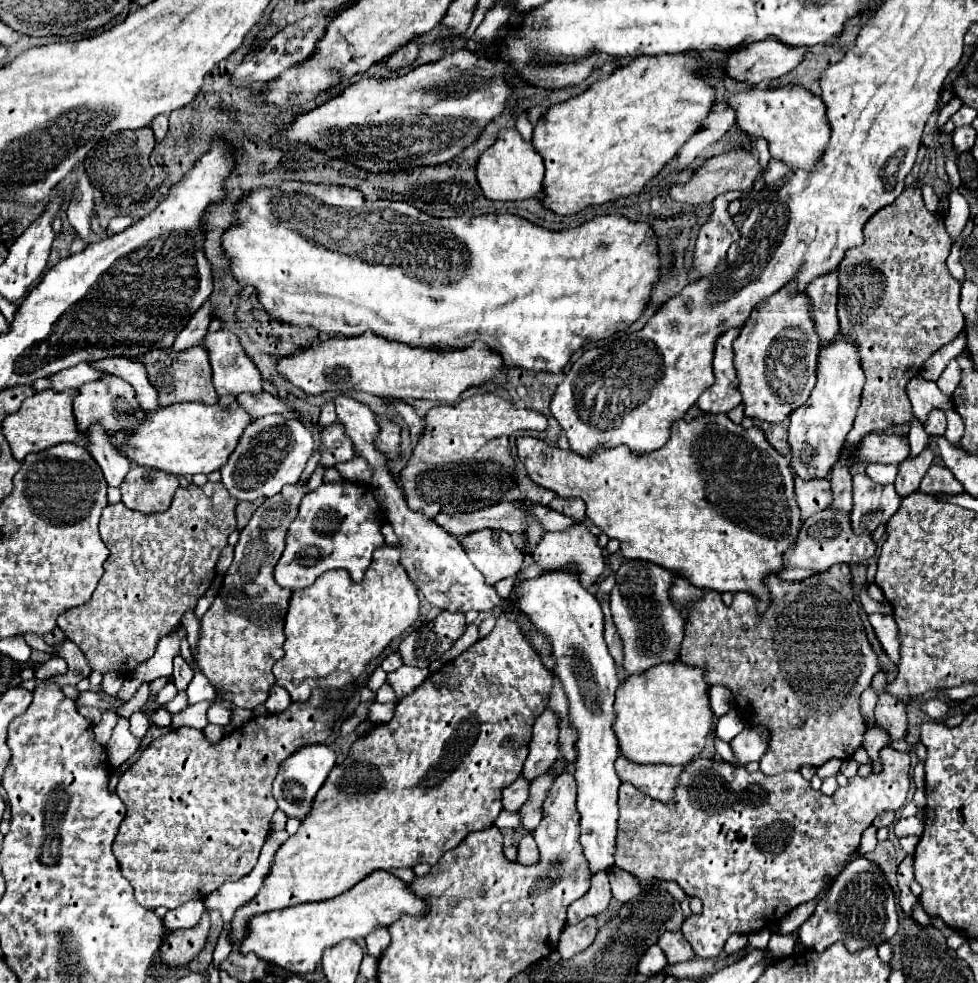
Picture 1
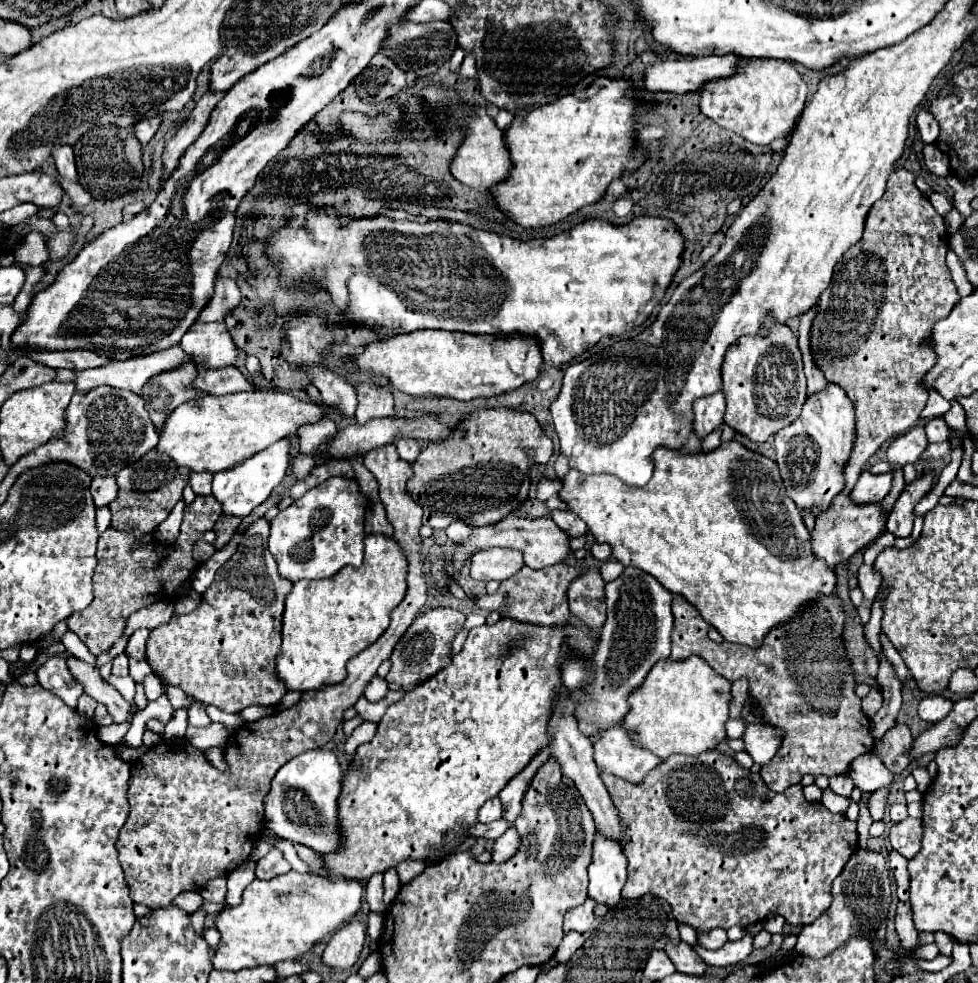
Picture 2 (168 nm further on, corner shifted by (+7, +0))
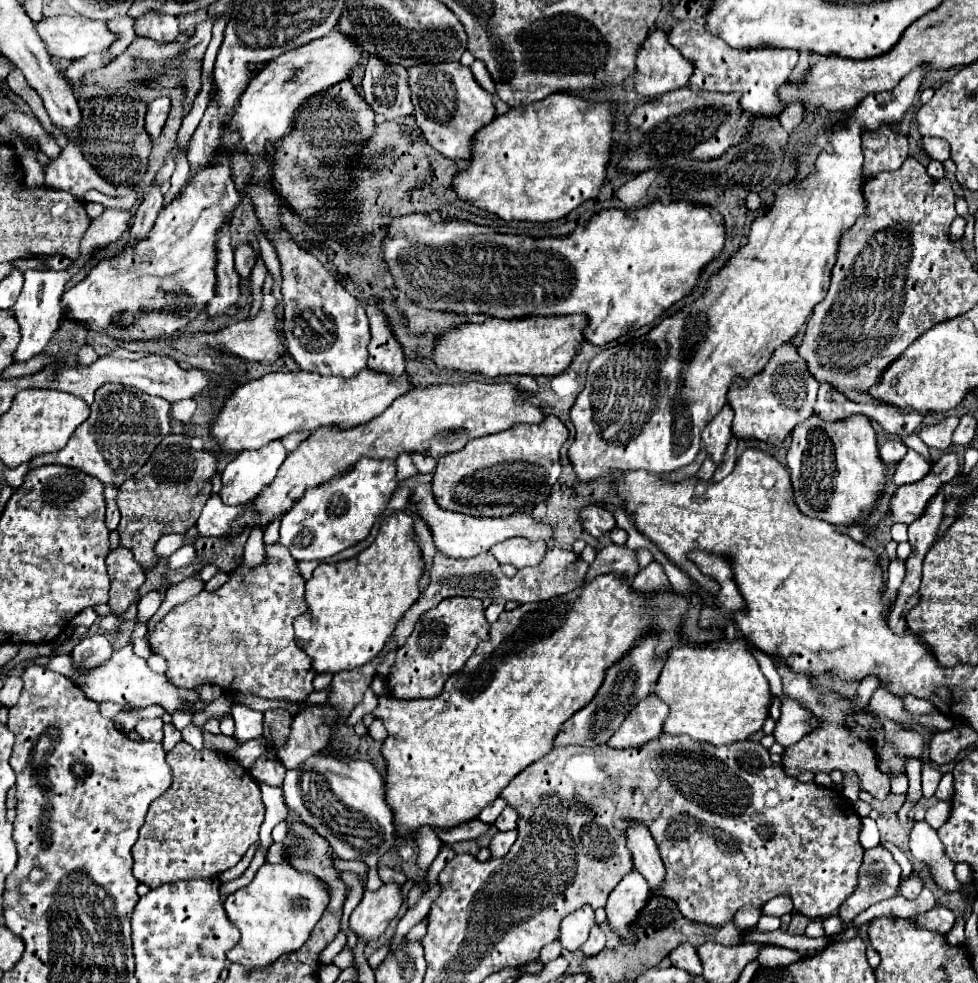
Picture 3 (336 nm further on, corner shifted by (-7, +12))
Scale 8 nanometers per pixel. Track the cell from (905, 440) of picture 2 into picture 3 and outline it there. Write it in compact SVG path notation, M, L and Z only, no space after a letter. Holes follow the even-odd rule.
M952 416L952 418L946 418L946 420L942 420L942 422L936 424L936 426L924 428L924 430L920 432L920 438L922 438L924 444L930 446L930 448L946 450L946 448L952 444L952 434L954 434L958 422L960 422L960 420L954 418L954 416Z

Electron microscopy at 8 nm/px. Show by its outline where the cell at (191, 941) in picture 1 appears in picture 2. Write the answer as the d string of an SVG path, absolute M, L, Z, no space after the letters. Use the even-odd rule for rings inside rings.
M218 877L211 880L200 893L203 893L203 898L214 898L216 903L223 902L227 893L226 878Z

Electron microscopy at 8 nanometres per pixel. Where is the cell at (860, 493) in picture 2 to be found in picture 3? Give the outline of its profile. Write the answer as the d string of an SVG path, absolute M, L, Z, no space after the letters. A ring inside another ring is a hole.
M908 450L904 460L900 460L900 464L896 466L894 484L896 486L914 484L914 482L922 480L930 472L930 468L932 468L932 460L930 458L924 458L916 450Z

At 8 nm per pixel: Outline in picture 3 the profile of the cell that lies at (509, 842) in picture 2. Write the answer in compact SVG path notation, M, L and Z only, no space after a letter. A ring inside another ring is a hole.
M512 830L512 832L498 832L494 838L492 838L492 842L490 842L490 858L502 858L502 856L506 856L508 854L508 850L510 850L510 846L514 844L514 840L516 840L516 830Z

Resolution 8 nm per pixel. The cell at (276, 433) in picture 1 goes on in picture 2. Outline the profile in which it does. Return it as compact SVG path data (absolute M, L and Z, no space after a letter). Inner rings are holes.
M282 438L280 442L268 446L266 450L252 454L242 464L216 472L214 482L212 482L212 494L222 504L224 514L240 516L240 518L248 516L252 512L252 508L262 504L270 496L270 492L284 480L284 476L290 468L290 460L292 460L290 458L290 438Z

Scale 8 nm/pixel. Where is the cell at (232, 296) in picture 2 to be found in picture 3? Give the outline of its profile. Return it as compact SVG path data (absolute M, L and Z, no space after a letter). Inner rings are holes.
M238 246L236 248L236 272L240 278L248 278L256 262L256 250L252 246Z

